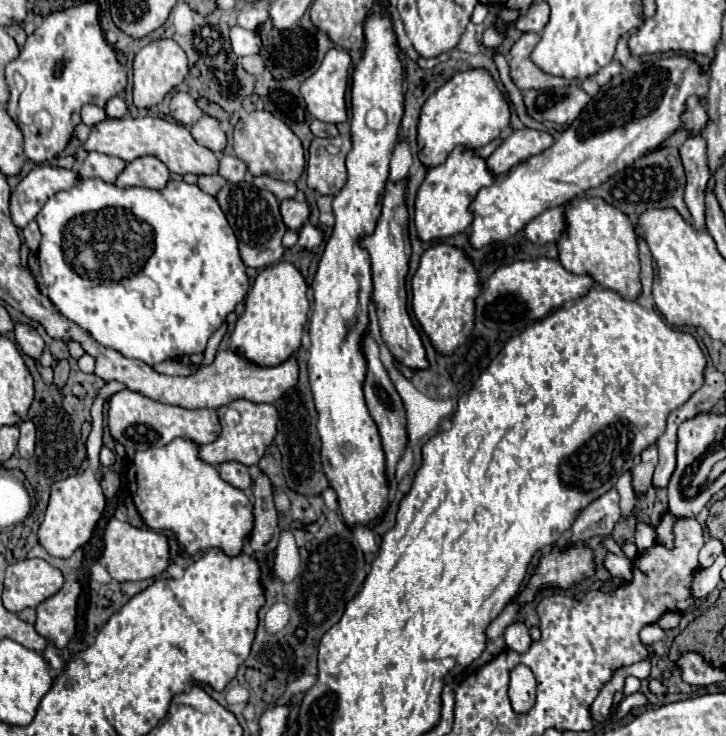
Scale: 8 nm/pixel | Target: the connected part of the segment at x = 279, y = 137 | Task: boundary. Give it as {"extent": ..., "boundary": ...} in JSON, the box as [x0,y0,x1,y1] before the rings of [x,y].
{"extent":[234,110,304,182],"boundary":[[[256,110],[250,114],[244,114],[240,122],[234,128],[234,150],[236,156],[246,162],[252,176],[268,174],[276,180],[284,182],[296,182],[304,172],[304,148],[300,138],[274,114],[266,110]]]}

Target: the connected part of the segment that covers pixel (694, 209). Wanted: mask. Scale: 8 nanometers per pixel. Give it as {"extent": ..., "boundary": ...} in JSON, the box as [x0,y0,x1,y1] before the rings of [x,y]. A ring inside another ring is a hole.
{"extent":[680,134,710,228],"boundary":[[[692,134],[680,146],[680,158],[686,172],[686,194],[684,202],[698,228],[704,228],[704,192],[710,178],[706,166],[706,142],[702,134]]]}

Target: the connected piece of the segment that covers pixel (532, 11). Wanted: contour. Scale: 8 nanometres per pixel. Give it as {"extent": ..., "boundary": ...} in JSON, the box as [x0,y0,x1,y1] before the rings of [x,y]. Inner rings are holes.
{"extent":[510,2,550,32],"boundary":[[[540,2],[536,6],[530,6],[526,14],[522,14],[520,18],[516,18],[510,28],[520,30],[520,32],[542,32],[542,28],[548,24],[548,16],[550,16],[550,8],[546,2]]]}

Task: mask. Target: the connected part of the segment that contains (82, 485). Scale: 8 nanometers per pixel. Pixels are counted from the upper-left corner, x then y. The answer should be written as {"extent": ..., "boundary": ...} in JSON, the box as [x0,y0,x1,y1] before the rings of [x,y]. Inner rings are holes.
{"extent":[38,381,124,558],"boundary":[[[112,381],[105,383],[98,391],[91,408],[92,430],[86,441],[87,459],[89,459],[86,472],[70,476],[70,478],[60,480],[60,482],[54,482],[50,488],[50,502],[46,508],[44,522],[38,528],[38,538],[40,538],[40,544],[46,548],[46,552],[56,556],[56,558],[70,558],[78,548],[82,548],[92,538],[94,528],[96,528],[96,524],[104,512],[106,498],[102,494],[102,486],[100,486],[97,478],[100,466],[99,454],[103,444],[104,417],[102,411],[104,401],[124,388],[123,384]]]}

